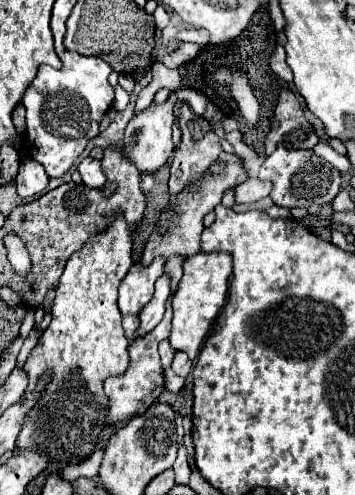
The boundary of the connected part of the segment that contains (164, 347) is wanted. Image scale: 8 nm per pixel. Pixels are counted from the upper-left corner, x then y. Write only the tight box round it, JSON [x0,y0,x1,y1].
[159,341,175,369]

